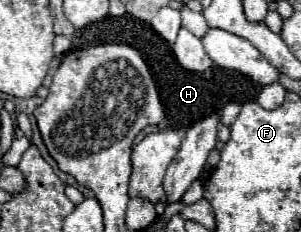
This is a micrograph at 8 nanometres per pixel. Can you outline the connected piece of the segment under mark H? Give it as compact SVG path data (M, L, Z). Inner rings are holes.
M107 16L99 22L93 22L81 30L75 32L73 36L73 46L75 48L91 48L97 44L124 43L137 48L143 56L143 60L147 62L151 76L157 84L163 108L165 108L165 116L171 128L183 132L189 126L193 126L195 122L215 114L219 108L223 108L227 102L237 102L243 104L249 100L255 100L259 94L259 84L253 82L249 76L245 76L245 94L243 94L243 74L235 72L235 70L225 70L219 66L209 68L207 72L189 72L185 68L179 66L171 46L145 22L133 18L133 16L112 17Z

